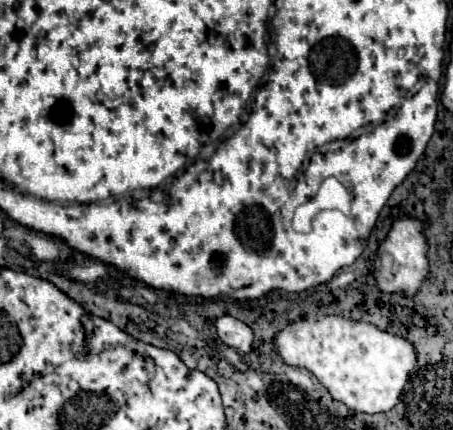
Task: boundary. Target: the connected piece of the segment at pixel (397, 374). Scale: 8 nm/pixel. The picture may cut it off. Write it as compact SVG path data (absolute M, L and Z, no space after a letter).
M324 316L320 320L298 318L294 322L288 322L288 326L274 336L274 346L284 364L310 370L334 400L362 414L380 414L392 410L400 400L404 384L416 368L416 348L408 338L380 330L374 324L356 322L344 316Z

